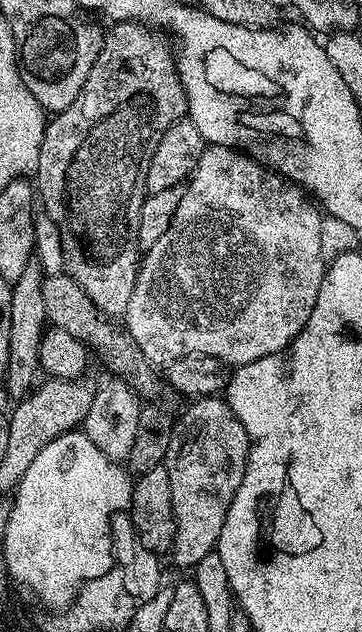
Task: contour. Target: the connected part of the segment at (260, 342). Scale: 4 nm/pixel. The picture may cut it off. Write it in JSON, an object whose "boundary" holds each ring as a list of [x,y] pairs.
{"boundary":[[[207,144],[197,166],[191,171],[183,191],[181,206],[177,206],[177,214],[173,214],[169,230],[165,230],[165,234],[161,234],[161,239],[153,242],[153,246],[146,249],[142,257],[137,282],[133,286],[133,298],[129,298],[129,306],[125,313],[125,331],[131,335],[133,342],[137,342],[137,346],[141,346],[141,354],[145,354],[145,358],[149,358],[156,366],[166,366],[177,358],[186,356],[212,356],[228,366],[238,366],[257,362],[257,358],[265,358],[269,354],[283,352],[290,348],[299,331],[309,322],[309,314],[313,314],[313,306],[317,302],[317,290],[321,290],[325,271],[325,251],[321,240],[323,220],[316,201],[298,184],[286,180],[272,168],[258,164],[253,157],[237,148]]]}

